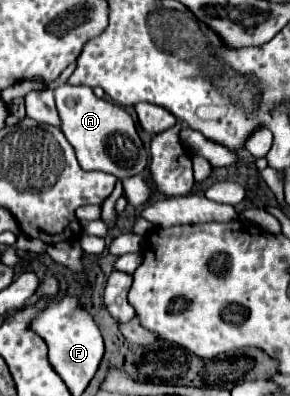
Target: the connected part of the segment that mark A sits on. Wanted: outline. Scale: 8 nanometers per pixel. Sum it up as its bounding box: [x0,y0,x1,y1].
[54,85,146,181]

